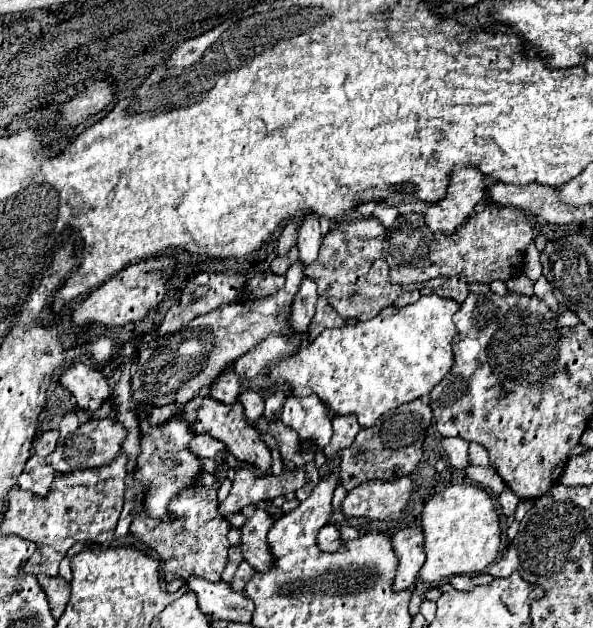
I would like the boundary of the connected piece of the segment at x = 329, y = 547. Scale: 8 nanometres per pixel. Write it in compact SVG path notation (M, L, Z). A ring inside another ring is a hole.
M325 524L325 526L319 530L317 546L319 546L323 552L345 552L345 542L343 542L343 538L341 538L339 526L335 526L335 524Z

